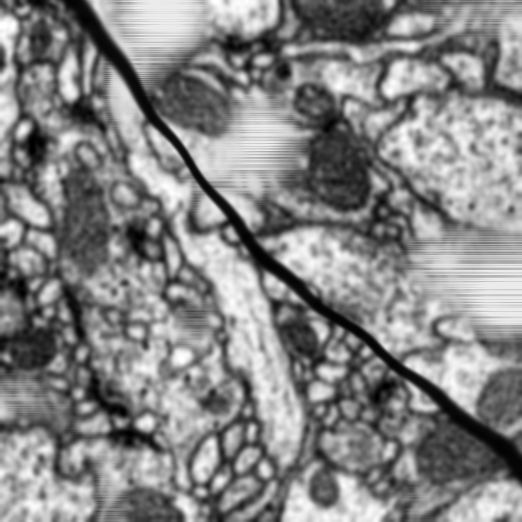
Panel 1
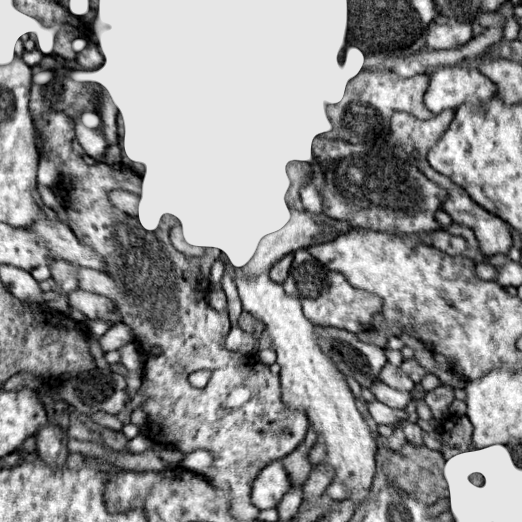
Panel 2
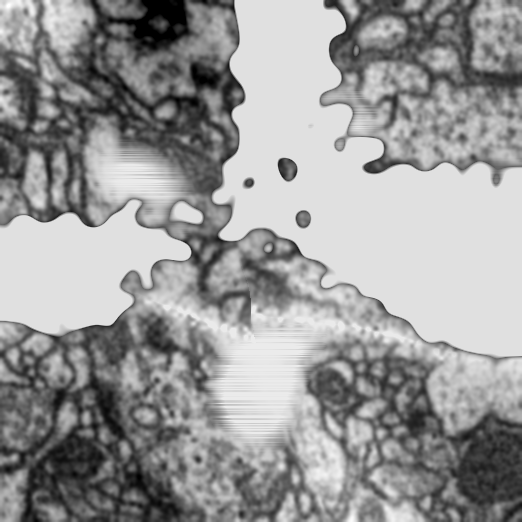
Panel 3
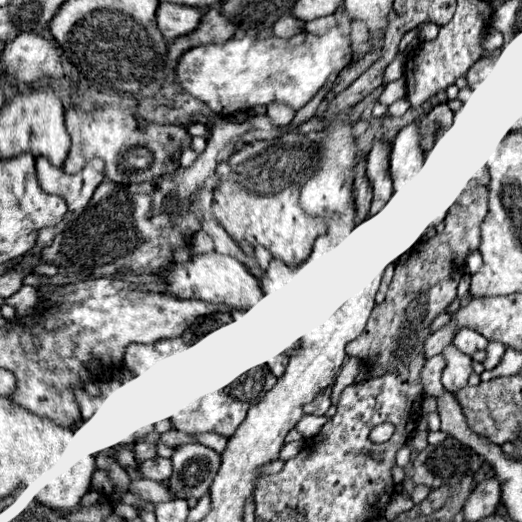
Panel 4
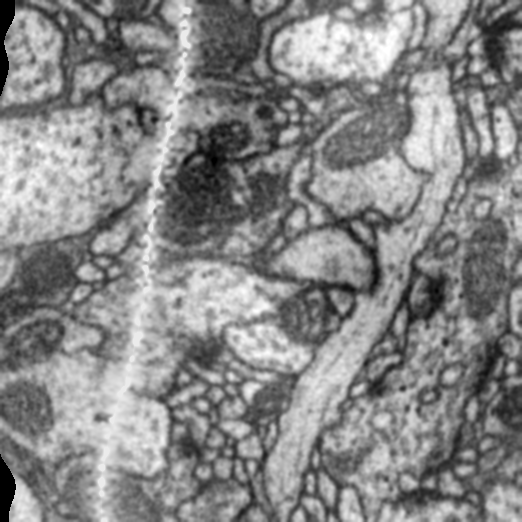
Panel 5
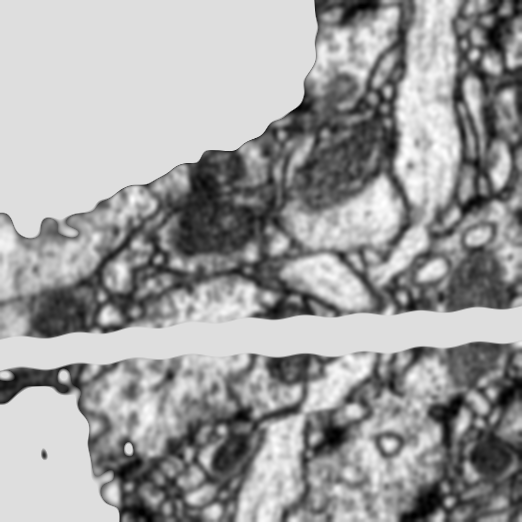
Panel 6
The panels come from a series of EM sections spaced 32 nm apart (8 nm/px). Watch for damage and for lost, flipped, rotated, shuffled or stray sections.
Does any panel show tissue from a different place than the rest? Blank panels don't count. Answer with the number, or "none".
none

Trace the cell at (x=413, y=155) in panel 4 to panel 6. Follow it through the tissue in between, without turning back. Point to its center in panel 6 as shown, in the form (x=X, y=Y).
(x=499, y=164)

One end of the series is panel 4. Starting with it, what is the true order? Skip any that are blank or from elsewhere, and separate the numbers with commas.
4, 3, 5, 1, 2, 6

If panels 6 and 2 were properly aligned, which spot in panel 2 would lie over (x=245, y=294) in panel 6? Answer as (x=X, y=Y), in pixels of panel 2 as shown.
(x=349, y=250)

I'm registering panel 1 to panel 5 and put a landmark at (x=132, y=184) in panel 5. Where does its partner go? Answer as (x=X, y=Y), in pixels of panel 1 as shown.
(x=409, y=170)

